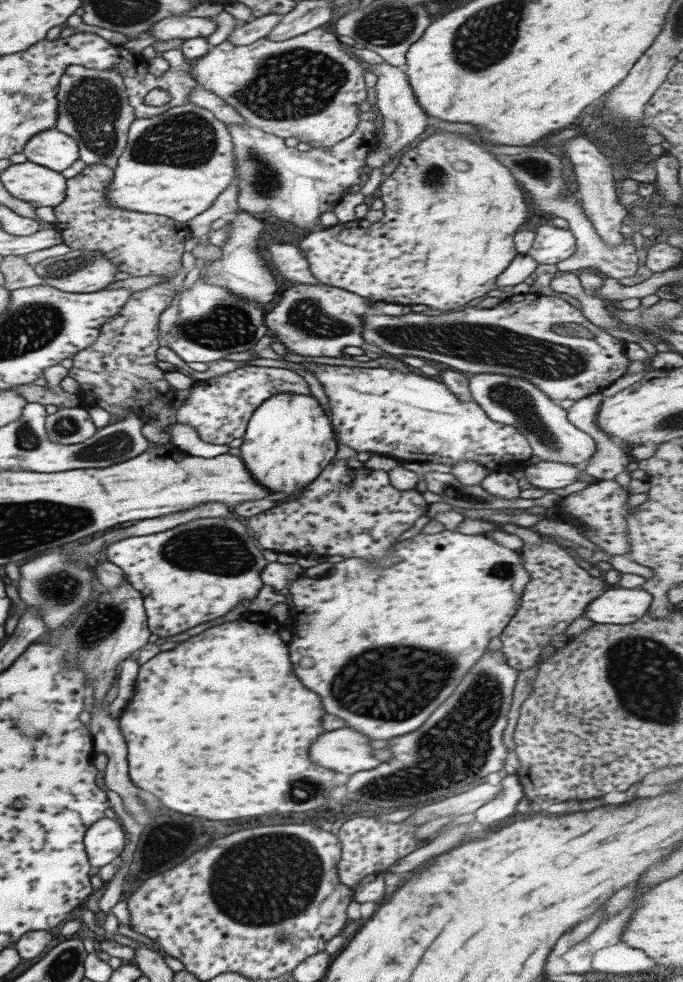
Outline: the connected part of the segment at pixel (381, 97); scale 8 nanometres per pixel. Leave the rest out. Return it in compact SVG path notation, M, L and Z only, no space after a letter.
M340 43L342 51L345 51L352 59L355 59L363 71L370 70L377 76L374 85L376 96L376 107L381 115L381 131L383 137L377 141L376 147L367 153L364 164L373 170L373 168L381 168L383 164L389 162L391 158L395 158L397 152L401 152L409 142L413 142L427 126L427 115L419 106L416 96L413 94L412 88L409 86L407 75L402 71L402 68L391 66L384 61L378 65L367 65L364 61L357 59L343 43Z

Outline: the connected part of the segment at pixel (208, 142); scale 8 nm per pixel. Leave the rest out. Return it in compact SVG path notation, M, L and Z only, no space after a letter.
M191 103L180 104L179 106L168 108L165 112L160 112L151 118L145 120L133 120L129 126L126 134L126 145L116 160L115 168L112 170L113 178L108 184L106 196L104 196L110 205L115 205L117 208L132 210L140 213L147 213L152 215L166 216L181 223L195 218L197 214L207 210L213 200L227 188L227 185L232 182L234 174L236 173L236 166L234 165L234 144L231 142L230 132L227 127L213 116L206 108L199 108Z

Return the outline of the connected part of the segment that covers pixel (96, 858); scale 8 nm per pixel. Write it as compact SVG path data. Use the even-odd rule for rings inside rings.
M99 818L93 822L83 836L84 852L93 872L111 863L125 845L124 830L118 819Z

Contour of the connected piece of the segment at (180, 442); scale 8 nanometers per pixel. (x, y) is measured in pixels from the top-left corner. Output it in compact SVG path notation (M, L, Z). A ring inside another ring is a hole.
M171 423L164 430L170 436L170 442L179 450L201 458L213 458L218 454L227 453L228 445L209 444L199 438L195 438L195 430L192 426L183 423Z

